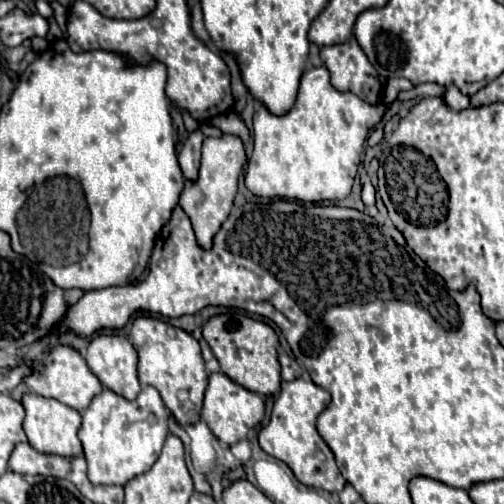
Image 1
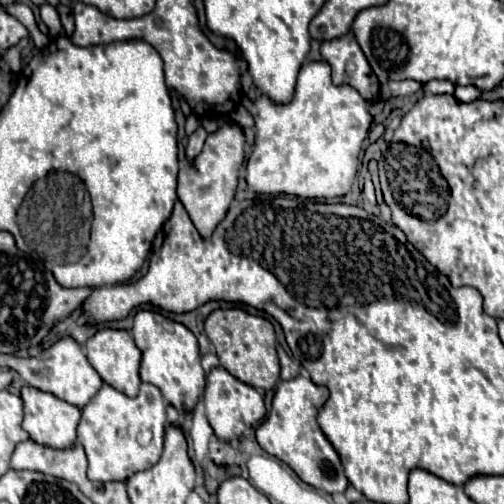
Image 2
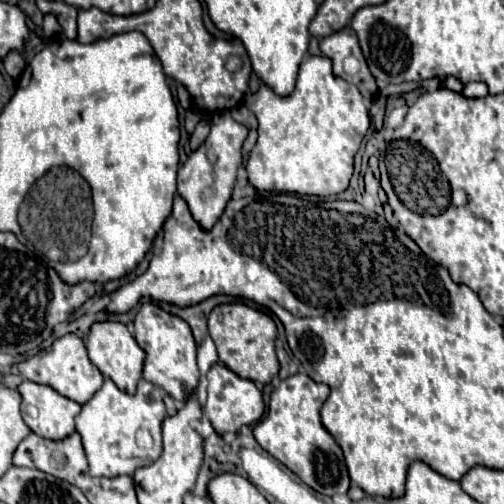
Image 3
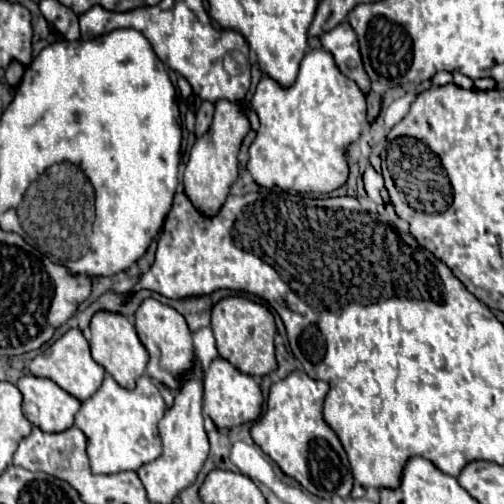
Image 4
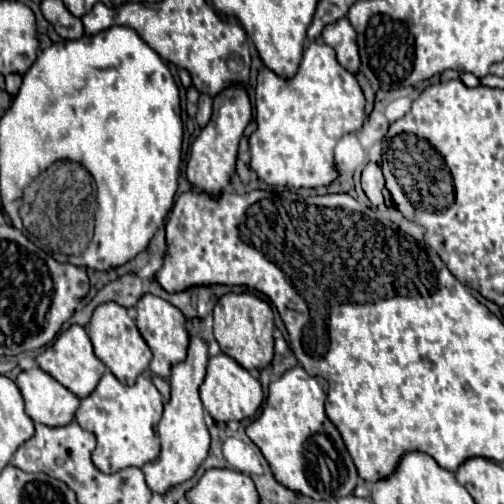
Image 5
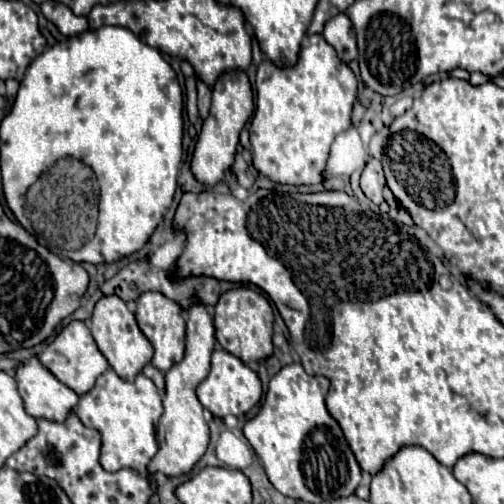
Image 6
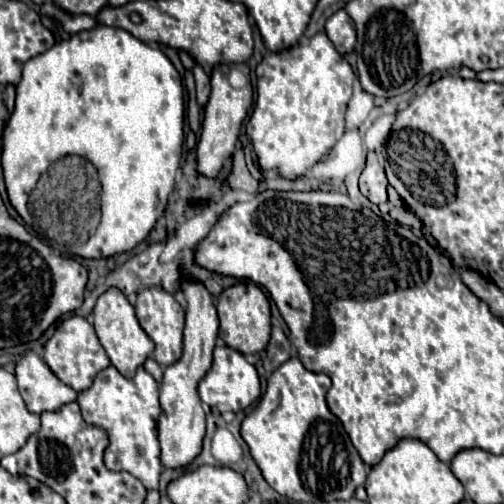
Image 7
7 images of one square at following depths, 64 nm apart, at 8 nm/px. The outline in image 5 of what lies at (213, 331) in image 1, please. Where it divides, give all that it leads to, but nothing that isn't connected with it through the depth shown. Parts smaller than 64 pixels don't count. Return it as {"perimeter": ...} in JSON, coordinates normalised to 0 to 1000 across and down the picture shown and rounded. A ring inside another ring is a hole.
{"perimeter":[[[452,579],[425,607],[425,667],[444,702],[460,706],[488,734],[524,730],[540,718],[544,706],[544,631],[532,599],[516,595],[496,579]]]}

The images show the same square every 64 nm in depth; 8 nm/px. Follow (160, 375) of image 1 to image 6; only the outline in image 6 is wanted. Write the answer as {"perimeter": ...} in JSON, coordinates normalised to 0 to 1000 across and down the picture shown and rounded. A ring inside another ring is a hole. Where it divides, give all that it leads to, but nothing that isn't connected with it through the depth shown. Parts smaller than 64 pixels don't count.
{"perimeter":[[[282,579],[274,587],[274,611],[270,611],[270,635],[274,635],[274,647],[278,655],[290,663],[290,671],[302,679],[306,687],[306,710],[302,710],[302,722],[329,738],[341,722],[357,718],[361,706],[365,706],[365,655],[369,655],[369,643],[365,643],[365,619],[357,611],[357,603],[349,603],[345,595],[329,591],[325,583],[317,579]]]}

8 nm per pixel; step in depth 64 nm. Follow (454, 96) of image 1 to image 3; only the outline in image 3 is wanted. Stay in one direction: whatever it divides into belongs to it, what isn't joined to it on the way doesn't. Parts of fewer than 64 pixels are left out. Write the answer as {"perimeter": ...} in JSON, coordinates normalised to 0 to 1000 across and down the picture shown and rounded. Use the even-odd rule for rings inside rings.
{"perimeter":[[[929,163],[925,175],[917,179],[917,187],[921,187],[921,190],[937,190],[937,194],[944,194],[944,190],[964,190],[964,187],[968,187],[968,171],[964,171],[960,163]]]}

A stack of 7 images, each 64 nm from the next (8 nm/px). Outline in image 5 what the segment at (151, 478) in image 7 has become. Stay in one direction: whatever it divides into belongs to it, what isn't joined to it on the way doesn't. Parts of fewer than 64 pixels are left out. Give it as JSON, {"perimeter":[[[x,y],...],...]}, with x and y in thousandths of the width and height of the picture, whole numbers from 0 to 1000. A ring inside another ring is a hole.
{"perimeter":[[[210,734],[210,742],[198,750],[187,778],[159,794],[159,810],[151,813],[151,837],[167,853],[190,861],[194,881],[183,901],[183,913],[190,929],[210,940],[234,937],[254,925],[282,925],[313,905],[317,877],[306,849],[317,825],[321,782],[290,746],[274,746],[266,766],[250,766],[218,734]]]}

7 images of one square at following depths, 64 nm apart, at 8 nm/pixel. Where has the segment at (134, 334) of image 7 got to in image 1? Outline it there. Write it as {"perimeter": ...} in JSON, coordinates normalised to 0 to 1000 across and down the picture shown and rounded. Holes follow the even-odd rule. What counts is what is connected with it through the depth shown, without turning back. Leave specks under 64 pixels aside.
{"perimeter":[[[198,663],[183,671],[175,683],[171,718],[179,734],[194,746],[202,766],[254,794],[266,794],[274,786],[274,698],[250,667]]]}

